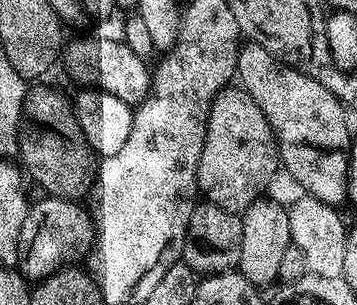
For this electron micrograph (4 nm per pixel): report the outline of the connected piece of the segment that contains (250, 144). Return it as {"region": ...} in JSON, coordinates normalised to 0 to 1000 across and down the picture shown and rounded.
{"region":[[[639,279],[608,305],[591,348],[574,462],[546,557],[552,626],[577,662],[608,672],[633,692],[678,698],[711,652],[728,649],[748,613],[748,597],[784,557],[782,472],[770,466],[770,433],[759,426],[731,344],[697,318],[697,305],[667,279]]]}

